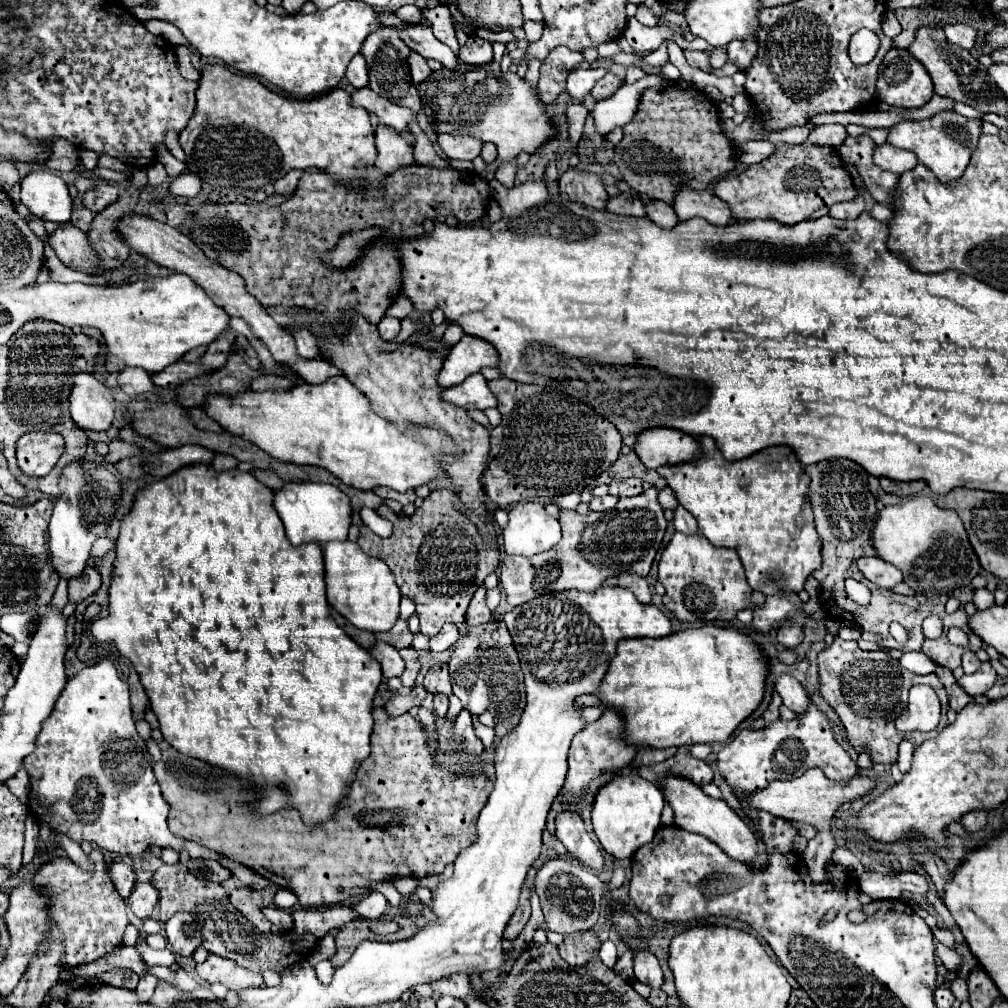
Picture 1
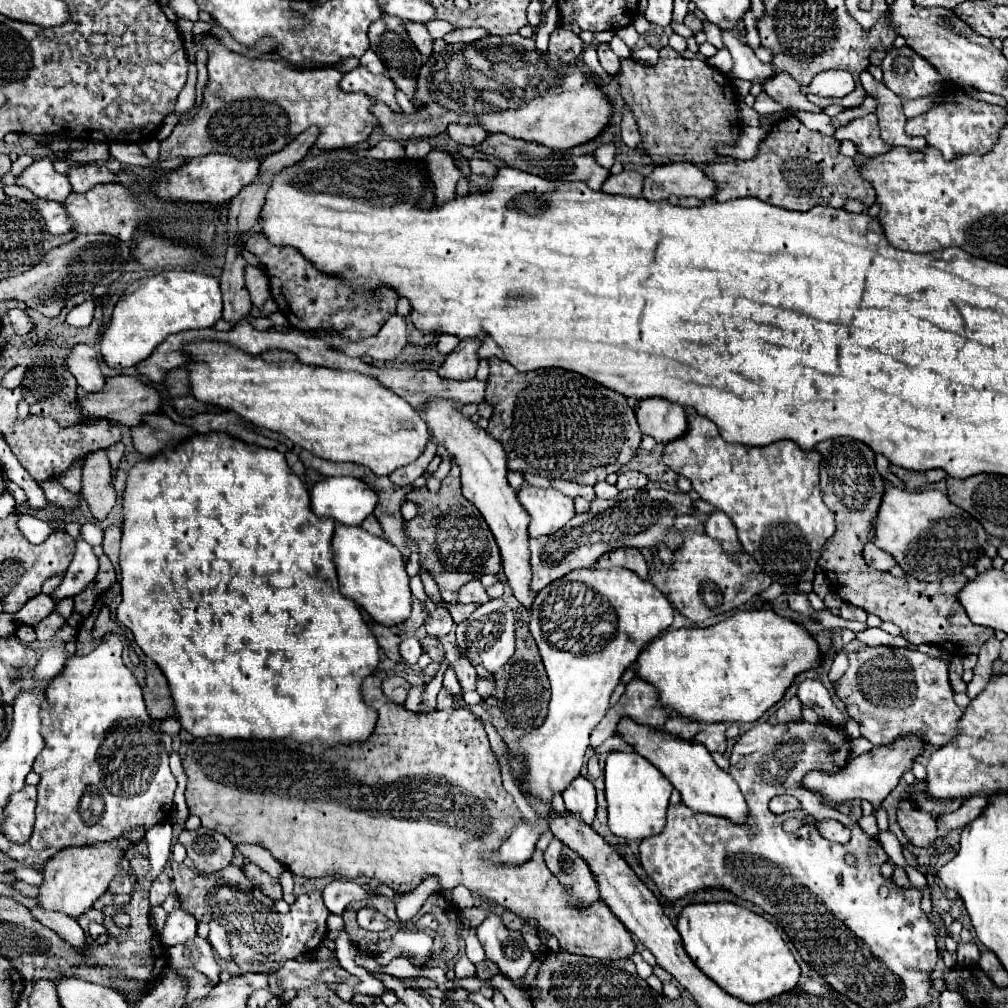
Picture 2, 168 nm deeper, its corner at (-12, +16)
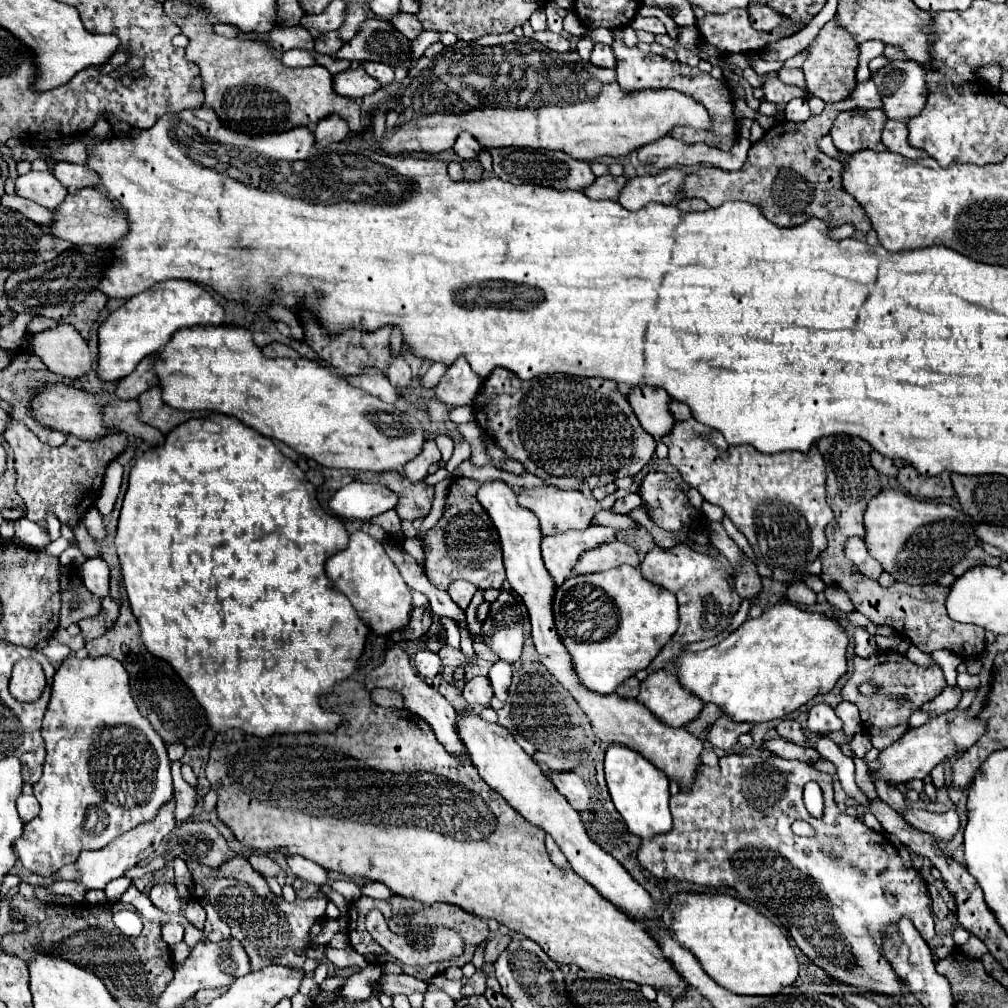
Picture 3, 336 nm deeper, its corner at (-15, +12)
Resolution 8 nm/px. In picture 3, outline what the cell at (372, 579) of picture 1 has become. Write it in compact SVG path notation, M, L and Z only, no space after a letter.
M355 530L349 536L347 548L327 558L325 570L337 590L341 590L349 598L359 616L367 622L371 632L387 636L395 630L403 630L409 624L413 608L411 590L399 574L395 562L387 556L383 544L377 542L373 536L365 534L363 530Z

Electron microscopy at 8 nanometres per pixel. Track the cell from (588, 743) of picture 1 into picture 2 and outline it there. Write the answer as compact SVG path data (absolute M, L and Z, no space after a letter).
M634 678L628 684L620 702L614 704L612 708L608 708L606 716L592 730L590 746L598 748L606 738L614 736L616 734L616 724L624 716L632 718L638 724L646 724L646 726L652 726L652 728L662 728L664 722L670 716L670 710L660 704L658 690L652 684L648 684L646 680Z

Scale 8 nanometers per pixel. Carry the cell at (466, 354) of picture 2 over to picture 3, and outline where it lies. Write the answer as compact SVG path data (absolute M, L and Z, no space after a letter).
M459 356L435 386L435 396L453 406L471 406L481 382L481 376L471 370L467 358Z

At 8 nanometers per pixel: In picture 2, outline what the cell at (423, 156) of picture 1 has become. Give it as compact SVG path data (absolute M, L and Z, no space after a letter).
M384 14L372 24L368 38L370 48L376 52L376 56L380 56L394 84L414 102L414 88L418 70L422 66L422 54L408 38L402 20L398 16Z

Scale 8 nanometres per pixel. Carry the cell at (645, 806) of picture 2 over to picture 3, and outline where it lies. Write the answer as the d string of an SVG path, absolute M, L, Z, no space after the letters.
M611 744L605 754L605 778L613 804L633 836L649 840L671 832L673 818L669 812L669 780L661 770L649 764L649 760L625 746Z

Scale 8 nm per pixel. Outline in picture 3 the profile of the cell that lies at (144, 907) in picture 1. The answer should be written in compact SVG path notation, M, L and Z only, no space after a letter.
M159 882L159 884L155 884L155 886L151 888L151 892L149 892L149 898L151 898L151 902L153 902L157 908L165 910L167 914L177 914L177 912L181 912L179 894L177 894L177 890L175 890L175 886L173 886L171 882Z

